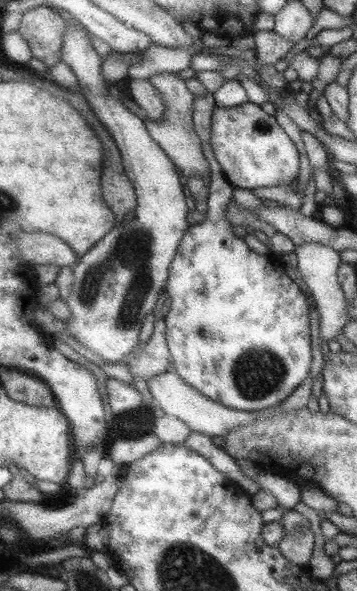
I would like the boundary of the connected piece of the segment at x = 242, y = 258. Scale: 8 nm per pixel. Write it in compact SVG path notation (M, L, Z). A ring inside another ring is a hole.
M206 94L199 103L193 103L193 126L201 138L201 147L210 166L208 210L205 220L192 224L178 246L170 264L166 282L172 305L165 315L166 341L172 356L172 369L211 400L238 411L260 411L277 406L309 376L311 366L310 305L303 291L285 273L280 259L272 254L257 254L241 237L233 233L226 219L226 208L233 198L233 184L225 178L211 146L211 127L215 97Z

